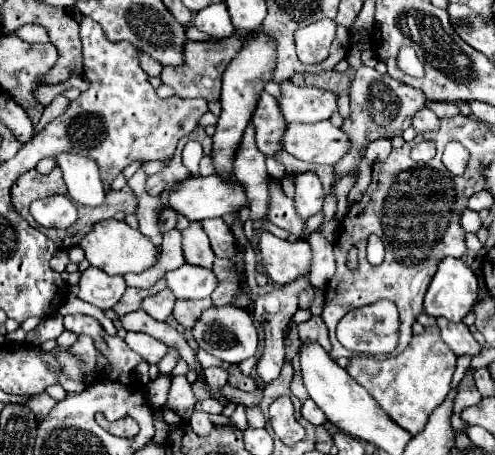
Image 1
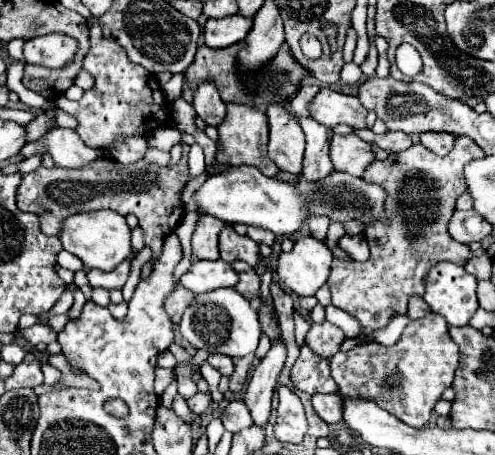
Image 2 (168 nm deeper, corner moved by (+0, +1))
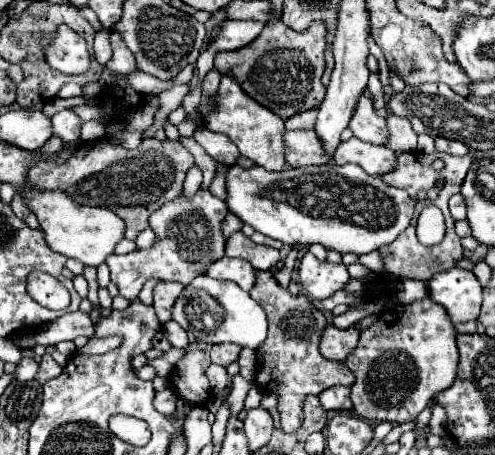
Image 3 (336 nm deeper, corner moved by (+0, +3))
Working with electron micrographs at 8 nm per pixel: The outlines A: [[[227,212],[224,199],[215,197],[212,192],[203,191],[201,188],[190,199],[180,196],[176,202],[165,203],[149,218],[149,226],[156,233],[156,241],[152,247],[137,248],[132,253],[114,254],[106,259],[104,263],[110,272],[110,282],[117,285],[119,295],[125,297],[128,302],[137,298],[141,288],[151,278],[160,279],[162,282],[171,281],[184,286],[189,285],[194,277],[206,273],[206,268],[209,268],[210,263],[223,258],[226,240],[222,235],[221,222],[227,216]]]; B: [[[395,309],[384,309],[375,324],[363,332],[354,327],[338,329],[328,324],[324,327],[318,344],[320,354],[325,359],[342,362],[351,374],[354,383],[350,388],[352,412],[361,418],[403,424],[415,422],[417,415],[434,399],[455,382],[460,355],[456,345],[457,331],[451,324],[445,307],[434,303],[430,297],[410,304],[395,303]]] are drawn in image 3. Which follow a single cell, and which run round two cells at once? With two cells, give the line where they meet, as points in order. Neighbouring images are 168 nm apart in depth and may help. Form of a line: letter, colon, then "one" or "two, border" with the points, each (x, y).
A: one
B: two, border (360, 332), (356, 345), (341, 361)

